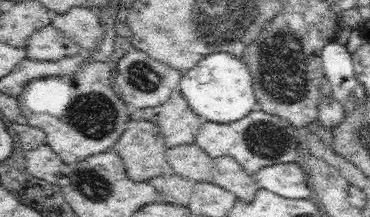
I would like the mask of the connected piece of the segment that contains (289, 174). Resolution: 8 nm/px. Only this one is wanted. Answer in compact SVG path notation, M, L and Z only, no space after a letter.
M296 161L274 164L253 174L261 189L267 189L288 199L313 198L312 189Z

